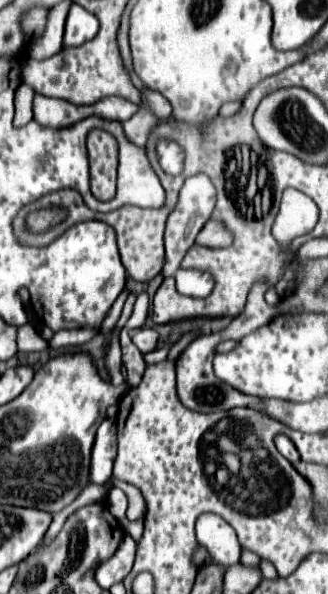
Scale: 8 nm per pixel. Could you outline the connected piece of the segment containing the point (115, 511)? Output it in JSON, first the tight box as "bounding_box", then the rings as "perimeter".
{"bounding_box":[108,487,128,519],"perimeter":[[[112,487],[108,493],[108,509],[116,519],[124,519],[126,517],[126,509],[128,509],[128,499],[124,493],[120,493],[118,487]]]}

